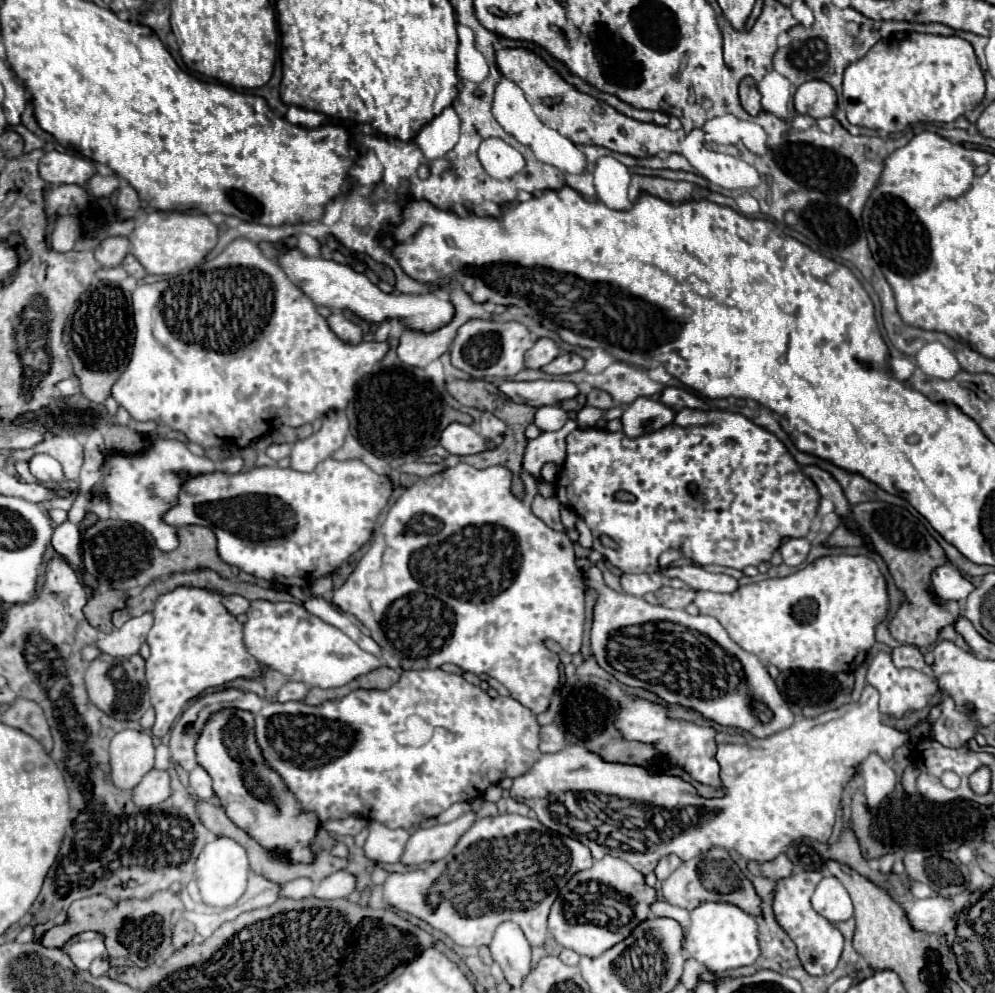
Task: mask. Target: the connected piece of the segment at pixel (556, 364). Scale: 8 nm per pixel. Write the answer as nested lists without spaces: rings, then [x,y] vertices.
[[[566,352],[566,354],[560,354],[556,360],[552,360],[550,364],[546,364],[542,370],[546,374],[572,374],[572,372],[578,372],[584,368],[584,358],[574,354],[574,352]]]

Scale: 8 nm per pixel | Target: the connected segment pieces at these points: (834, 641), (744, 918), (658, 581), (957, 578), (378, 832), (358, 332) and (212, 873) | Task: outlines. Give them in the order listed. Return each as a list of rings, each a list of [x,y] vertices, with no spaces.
[[[838,554],[838,556],[822,556],[818,558],[816,562],[804,566],[802,570],[790,574],[790,576],[784,576],[784,578],[768,578],[768,580],[760,580],[760,582],[752,582],[752,584],[746,584],[746,586],[740,586],[738,592],[730,592],[730,594],[716,594],[716,592],[696,592],[696,600],[694,600],[694,606],[696,606],[696,614],[690,614],[690,616],[698,616],[698,614],[708,614],[708,616],[714,616],[728,632],[728,636],[738,644],[742,646],[746,652],[752,652],[756,654],[762,662],[766,664],[774,664],[778,670],[796,670],[796,668],[802,668],[802,670],[822,670],[822,672],[830,672],[830,674],[836,674],[836,672],[852,672],[856,670],[864,658],[866,658],[866,652],[874,646],[874,634],[876,634],[876,626],[880,622],[886,620],[888,612],[890,612],[890,596],[888,596],[888,582],[886,578],[882,576],[878,564],[870,558],[870,556],[864,556],[864,554]]]
[[[702,902],[698,908],[690,912],[690,930],[686,934],[686,952],[690,958],[696,958],[712,972],[722,974],[724,970],[750,966],[760,956],[760,940],[758,940],[758,924],[756,918],[742,912],[736,904],[726,902]]]
[[[654,572],[652,578],[648,574],[622,574],[620,584],[622,584],[622,590],[626,594],[644,596],[648,592],[660,590],[664,586],[664,578],[658,572]]]
[[[950,564],[938,566],[932,572],[932,588],[944,600],[964,602],[966,596],[974,590],[974,586]]]
[[[370,822],[368,830],[370,834],[364,844],[364,852],[368,858],[382,862],[382,864],[398,862],[402,858],[406,840],[410,838],[408,830],[402,830],[402,828],[390,830],[380,822]]]
[[[332,312],[328,318],[332,332],[346,344],[360,344],[362,342],[362,328],[356,322],[344,318],[342,312]]]
[[[220,836],[220,838],[214,838],[212,842],[208,842],[198,860],[196,860],[196,882],[198,882],[198,888],[200,888],[200,894],[202,894],[202,900],[210,906],[232,906],[240,896],[242,892],[246,890],[246,878],[248,878],[248,858],[246,858],[246,850],[226,838],[226,836]]]

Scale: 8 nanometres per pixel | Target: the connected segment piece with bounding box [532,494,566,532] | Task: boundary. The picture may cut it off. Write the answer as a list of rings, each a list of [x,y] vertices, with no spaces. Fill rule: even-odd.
[[[536,496],[534,502],[532,502],[532,512],[546,524],[550,526],[552,530],[558,530],[558,532],[566,532],[562,520],[560,520],[560,502],[550,496],[550,498],[544,498],[544,496]]]

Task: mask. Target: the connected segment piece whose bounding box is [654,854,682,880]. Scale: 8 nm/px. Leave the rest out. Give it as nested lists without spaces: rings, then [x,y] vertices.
[[[670,854],[670,856],[664,856],[660,862],[658,862],[658,866],[656,866],[656,878],[658,880],[666,880],[678,866],[682,864],[682,860],[678,858],[678,856],[674,856],[674,854]]]

